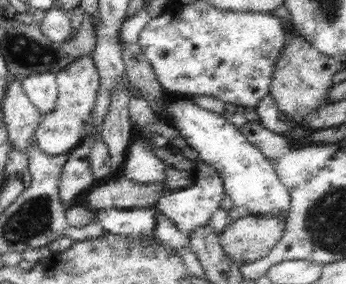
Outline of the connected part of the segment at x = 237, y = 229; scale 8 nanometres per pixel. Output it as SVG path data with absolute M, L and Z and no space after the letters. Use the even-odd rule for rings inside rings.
M246 214L219 234L224 255L239 266L262 259L285 232L286 216Z

